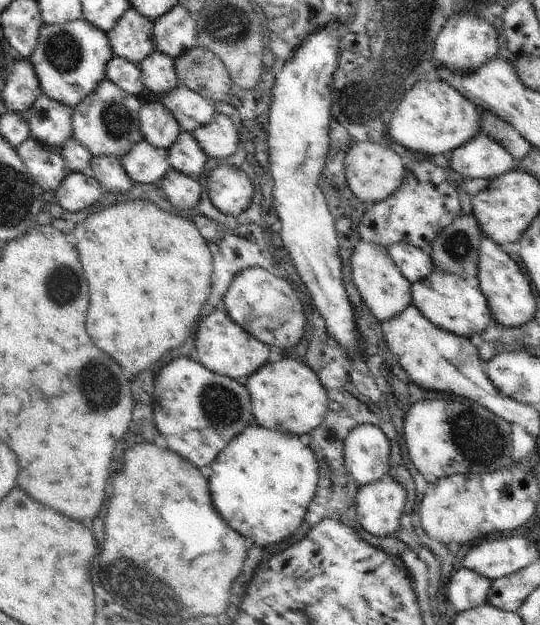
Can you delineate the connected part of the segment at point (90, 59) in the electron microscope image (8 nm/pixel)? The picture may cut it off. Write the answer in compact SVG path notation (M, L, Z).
M81 17L55 25L43 24L30 61L42 93L63 105L76 108L106 78L106 67L113 56L107 33Z

